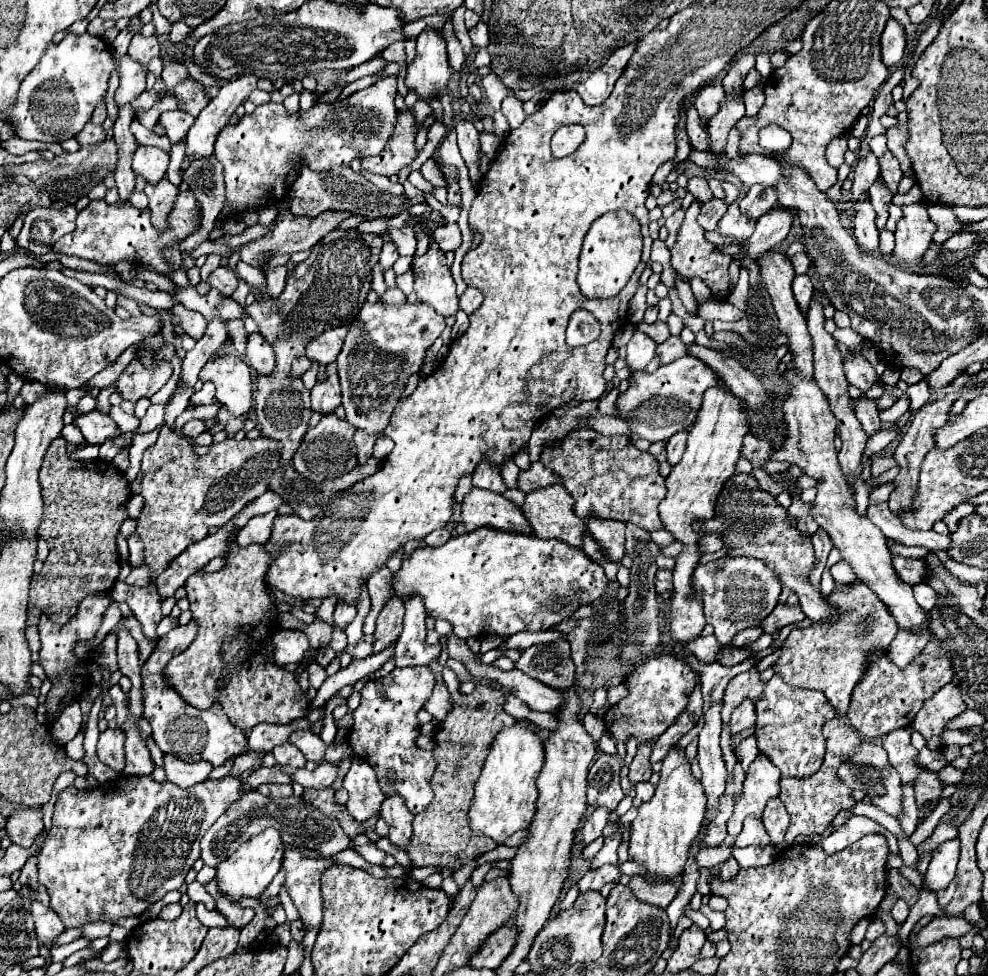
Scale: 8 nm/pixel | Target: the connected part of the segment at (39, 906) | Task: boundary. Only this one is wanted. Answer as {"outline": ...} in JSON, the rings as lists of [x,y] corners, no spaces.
{"outline":[[[33,901],[33,903],[31,903],[31,915],[33,915],[33,919],[35,919],[37,939],[39,939],[43,945],[51,945],[51,943],[65,931],[65,925],[63,925],[61,919],[57,917],[57,913],[55,913],[51,907],[45,907],[43,903]]]}

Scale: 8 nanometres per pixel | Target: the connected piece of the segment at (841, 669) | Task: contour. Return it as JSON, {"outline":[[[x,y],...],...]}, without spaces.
{"outline":[[[861,581],[847,585],[847,591],[833,591],[829,595],[829,603],[837,605],[843,617],[833,625],[813,623],[805,629],[793,629],[781,647],[779,659],[773,663],[773,671],[791,687],[817,689],[825,693],[833,709],[839,715],[845,715],[849,697],[863,677],[869,649],[889,647],[899,627],[879,597]]]}

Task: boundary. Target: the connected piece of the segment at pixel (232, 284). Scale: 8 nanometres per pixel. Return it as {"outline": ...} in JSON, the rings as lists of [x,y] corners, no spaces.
{"outline":[[[217,267],[217,269],[209,275],[207,281],[211,283],[211,287],[219,289],[221,295],[225,295],[225,297],[231,297],[231,293],[233,293],[235,287],[237,287],[237,277],[235,277],[235,273],[233,273],[231,269],[227,269],[227,267]]]}

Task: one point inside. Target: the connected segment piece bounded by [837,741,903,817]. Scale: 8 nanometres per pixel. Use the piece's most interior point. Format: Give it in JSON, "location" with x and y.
{"location":[868,770]}

